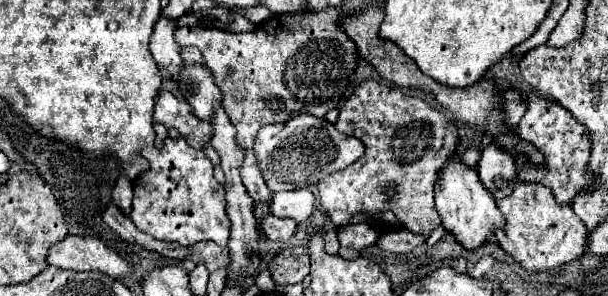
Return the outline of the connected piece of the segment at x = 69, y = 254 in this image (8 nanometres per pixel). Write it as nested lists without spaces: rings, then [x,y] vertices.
[[[69,235],[49,247],[47,265],[67,271],[103,271],[113,279],[119,279],[131,269],[131,265],[127,265],[101,239],[75,235]]]

